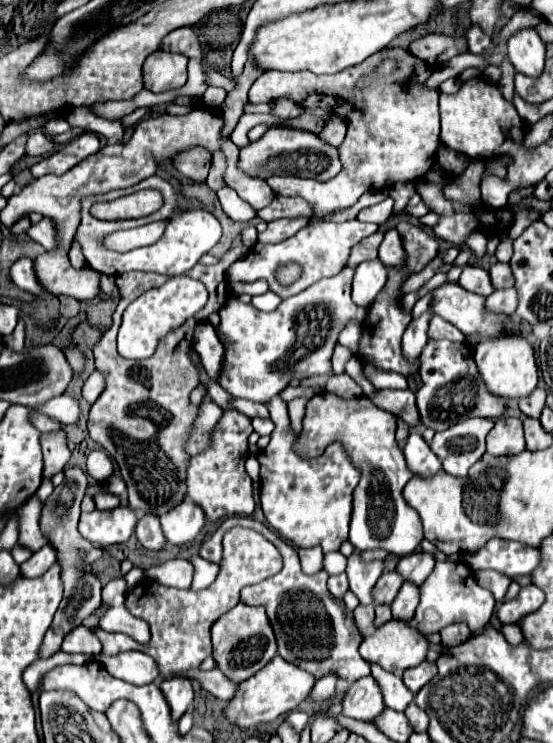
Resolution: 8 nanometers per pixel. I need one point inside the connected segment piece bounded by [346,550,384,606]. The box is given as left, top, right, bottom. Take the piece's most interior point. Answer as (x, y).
(362, 575)

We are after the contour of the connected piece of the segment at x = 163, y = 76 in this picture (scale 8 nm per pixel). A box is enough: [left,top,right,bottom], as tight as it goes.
[142,50,188,92]

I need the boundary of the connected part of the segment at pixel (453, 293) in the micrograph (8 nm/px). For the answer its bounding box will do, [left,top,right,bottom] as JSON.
[430,284,532,340]

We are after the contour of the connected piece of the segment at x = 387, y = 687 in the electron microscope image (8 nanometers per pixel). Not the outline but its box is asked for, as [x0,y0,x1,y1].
[372,666,412,712]

